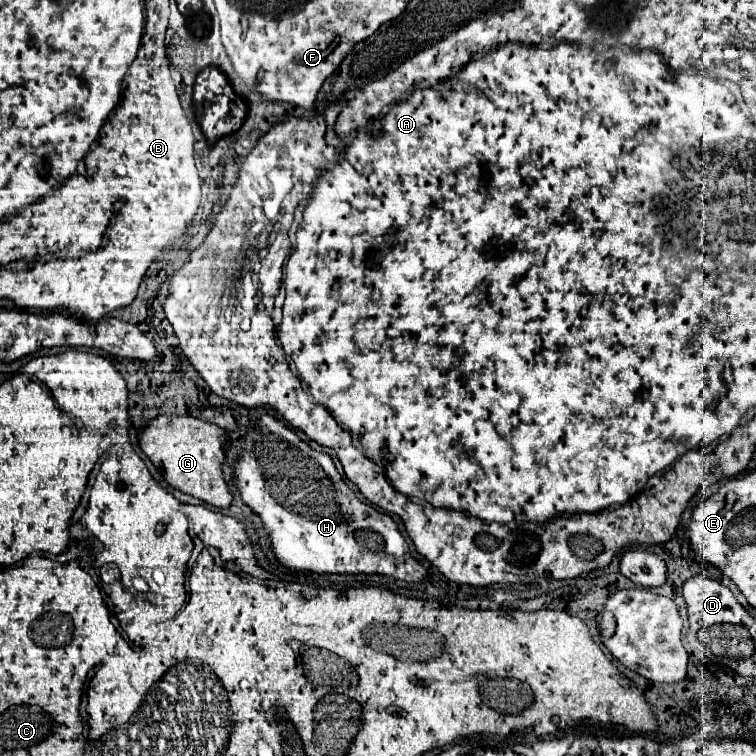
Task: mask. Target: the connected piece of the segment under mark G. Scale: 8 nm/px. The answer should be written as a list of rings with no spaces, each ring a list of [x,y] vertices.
[[[158,415],[140,433],[140,449],[162,471],[168,485],[214,507],[230,507],[232,501],[220,469],[224,461],[224,441],[226,433],[218,425],[180,415]]]

